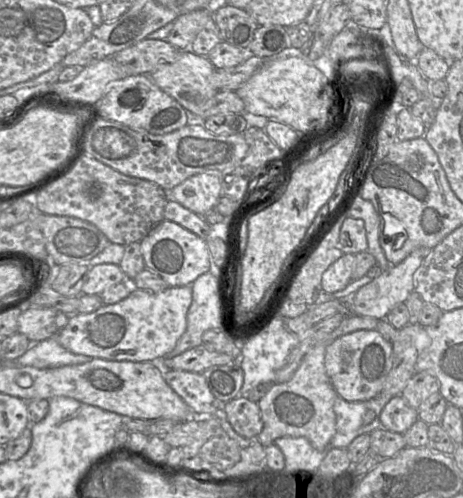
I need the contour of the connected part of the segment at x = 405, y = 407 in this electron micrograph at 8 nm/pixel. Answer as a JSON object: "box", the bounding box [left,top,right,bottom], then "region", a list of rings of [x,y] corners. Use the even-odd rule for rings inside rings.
{"box":[380,395,417,434],"region":[[[401,395],[392,397],[380,414],[382,427],[400,434],[404,434],[417,420],[417,410],[411,407]]]}

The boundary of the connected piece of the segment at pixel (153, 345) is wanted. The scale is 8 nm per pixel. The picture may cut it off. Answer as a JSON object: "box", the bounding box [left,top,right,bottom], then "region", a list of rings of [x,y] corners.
{"box":[55,286,192,361],"region":[[[192,286],[168,287],[162,292],[136,289],[125,299],[102,305],[94,312],[69,315],[67,325],[55,336],[74,354],[113,361],[161,361],[175,348],[187,328]]]}

